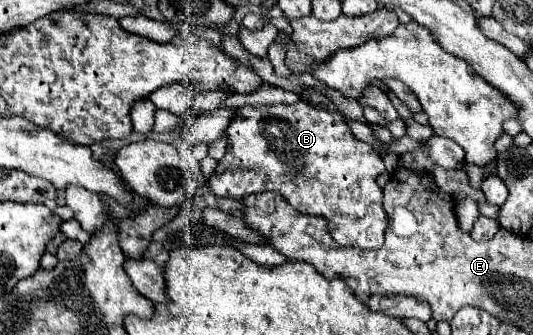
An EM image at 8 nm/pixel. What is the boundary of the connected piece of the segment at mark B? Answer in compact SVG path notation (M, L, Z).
M304 99L296 105L244 105L234 111L226 135L226 153L214 175L208 179L208 185L216 197L240 201L248 195L278 191L298 211L324 217L328 221L328 231L338 245L358 245L360 249L382 247L388 217L382 207L382 189L378 187L376 177L384 173L384 161L376 149L352 135L342 115L310 107L310 103Z

